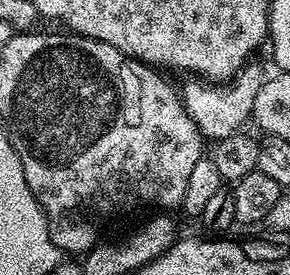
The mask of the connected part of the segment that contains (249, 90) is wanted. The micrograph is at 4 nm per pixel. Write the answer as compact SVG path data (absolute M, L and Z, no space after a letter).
M249 62L227 81L223 86L216 82L209 82L203 78L188 78L184 84L184 89L179 89L178 95L184 104L184 109L190 114L192 121L198 126L200 135L205 141L215 142L224 138L230 138L234 133L241 131L245 127L244 123L249 123L252 107L254 106L254 98L258 98L258 90L262 90L266 72L256 65L256 62Z

